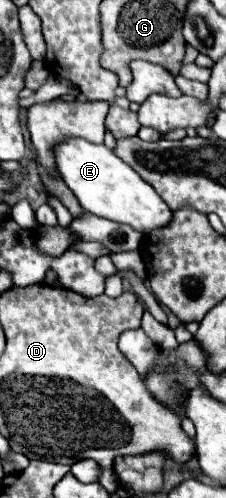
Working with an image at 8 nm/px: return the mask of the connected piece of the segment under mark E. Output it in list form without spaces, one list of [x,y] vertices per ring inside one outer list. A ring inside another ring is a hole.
[[[83,138],[65,140],[55,148],[55,158],[59,174],[77,196],[83,210],[119,224],[127,224],[141,234],[163,228],[171,222],[173,212],[161,200],[161,196],[157,196],[155,188],[149,186],[129,164],[117,158],[105,144],[91,144]]]

